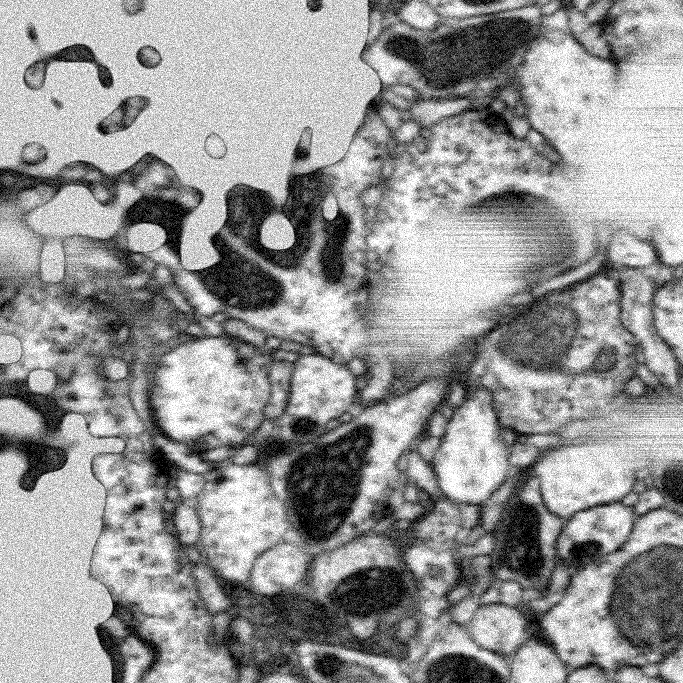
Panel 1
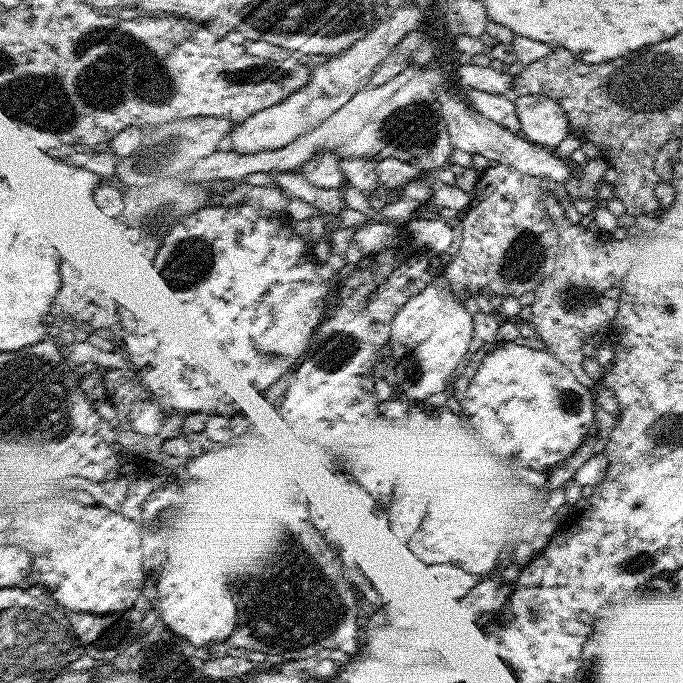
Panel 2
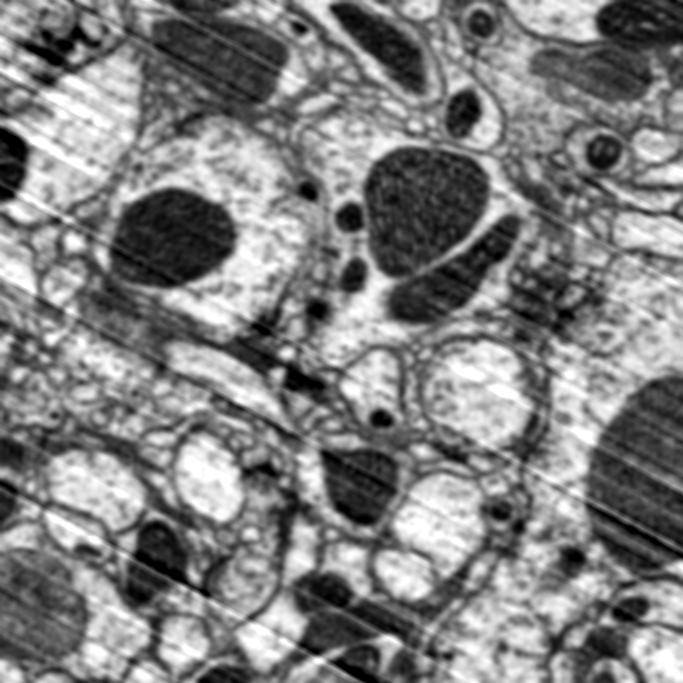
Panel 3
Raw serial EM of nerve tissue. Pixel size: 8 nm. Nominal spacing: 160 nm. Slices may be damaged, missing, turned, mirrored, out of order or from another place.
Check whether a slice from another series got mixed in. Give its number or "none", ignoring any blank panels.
none

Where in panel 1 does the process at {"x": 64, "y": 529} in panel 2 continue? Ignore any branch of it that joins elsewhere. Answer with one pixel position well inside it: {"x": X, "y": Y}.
{"x": 576, "y": 478}

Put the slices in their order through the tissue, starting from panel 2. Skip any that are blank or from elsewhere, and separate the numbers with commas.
2, 3, 1

